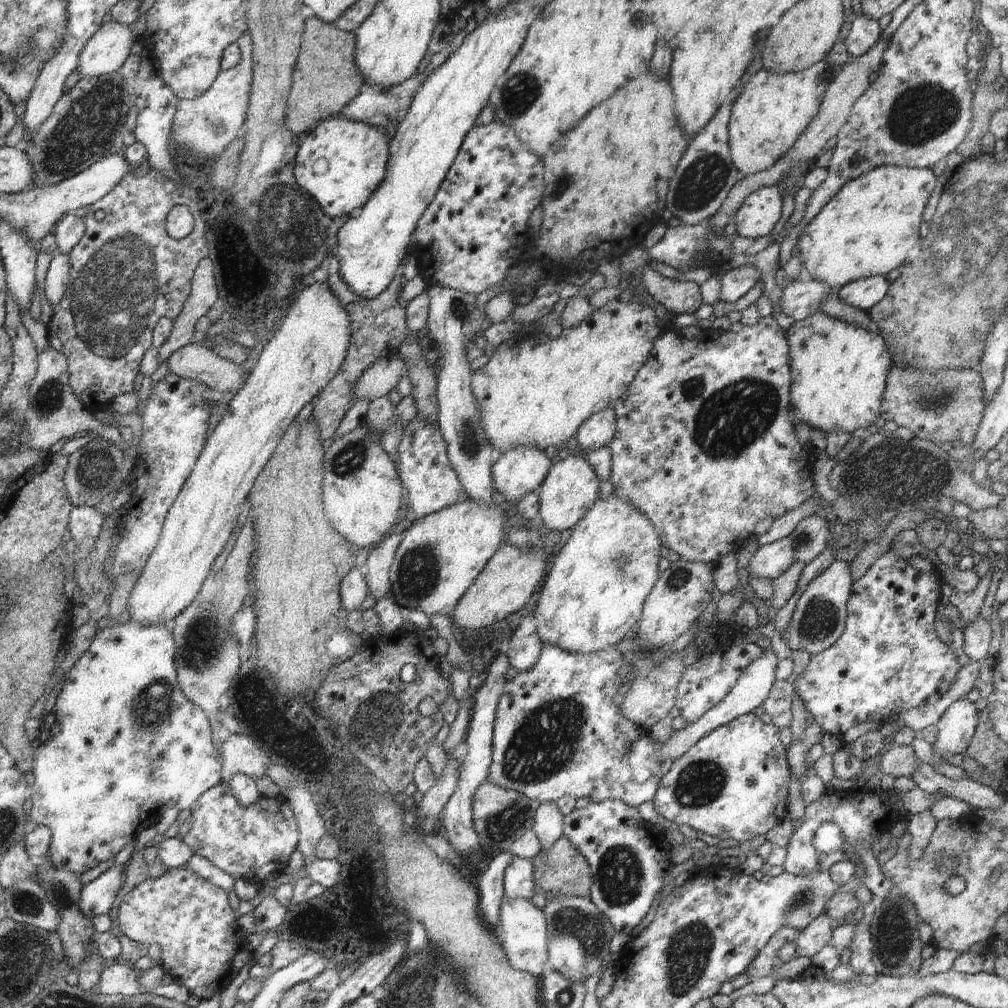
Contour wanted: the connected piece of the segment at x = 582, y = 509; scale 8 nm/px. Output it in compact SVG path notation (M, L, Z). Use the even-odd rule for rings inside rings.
M580 454L570 455L552 465L546 480L539 489L539 516L544 527L552 531L568 530L582 520L600 496L601 481L592 466Z

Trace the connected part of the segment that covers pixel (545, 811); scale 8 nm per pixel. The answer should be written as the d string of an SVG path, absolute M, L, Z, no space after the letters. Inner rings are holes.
M543 801L535 813L535 824L532 830L540 843L540 853L548 852L563 836L564 816L558 810L556 801Z

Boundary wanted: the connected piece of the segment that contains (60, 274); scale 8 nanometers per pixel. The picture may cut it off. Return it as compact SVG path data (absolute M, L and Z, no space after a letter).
M57 253L53 256L52 262L50 262L48 274L46 274L44 294L53 308L64 297L65 289L68 286L68 282L70 282L71 269L69 260L69 254Z

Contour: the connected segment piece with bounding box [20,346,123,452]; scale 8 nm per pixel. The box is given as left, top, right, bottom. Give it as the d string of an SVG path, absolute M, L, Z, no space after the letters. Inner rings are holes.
M48 346L44 352L37 356L37 372L35 378L30 382L29 406L26 410L26 425L30 440L20 446L20 448L30 448L49 452L62 438L73 439L74 434L82 431L94 431L99 438L104 438L110 444L120 447L123 438L120 438L118 428L111 424L102 424L96 420L94 414L85 408L84 404L74 395L69 386L68 360L66 356L60 354Z

